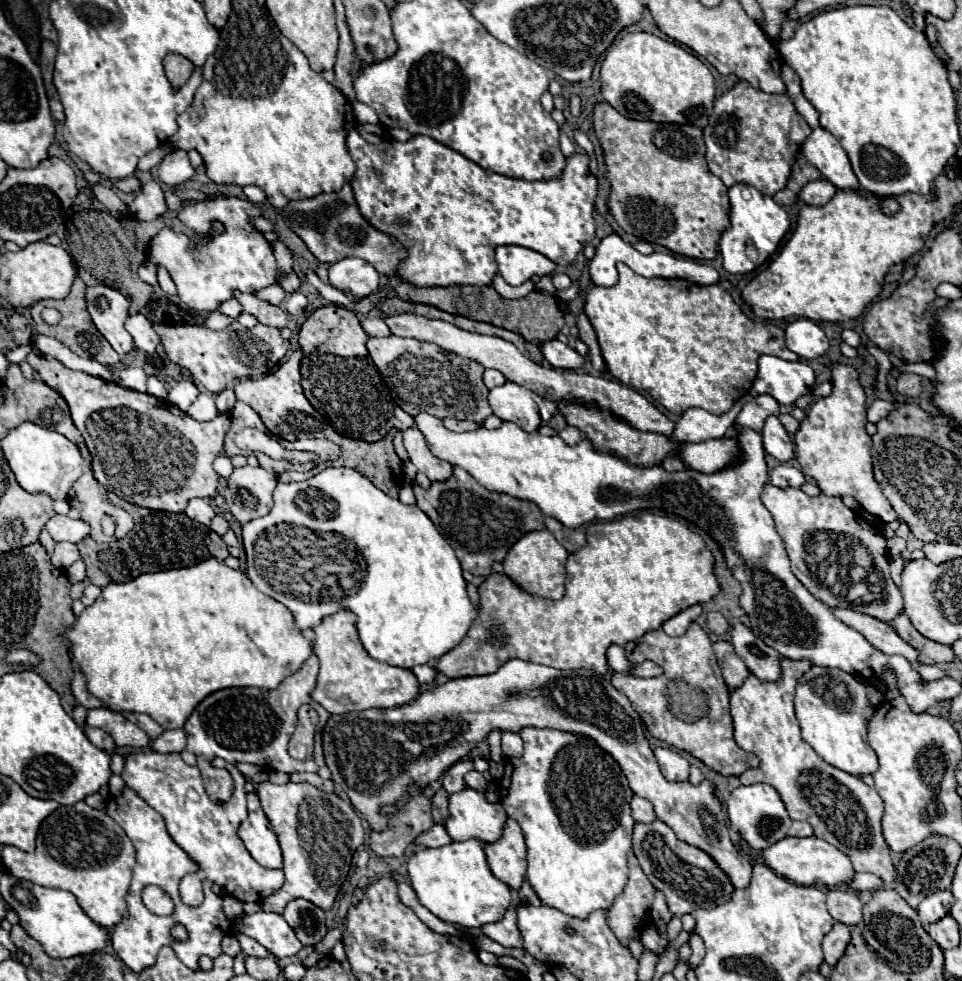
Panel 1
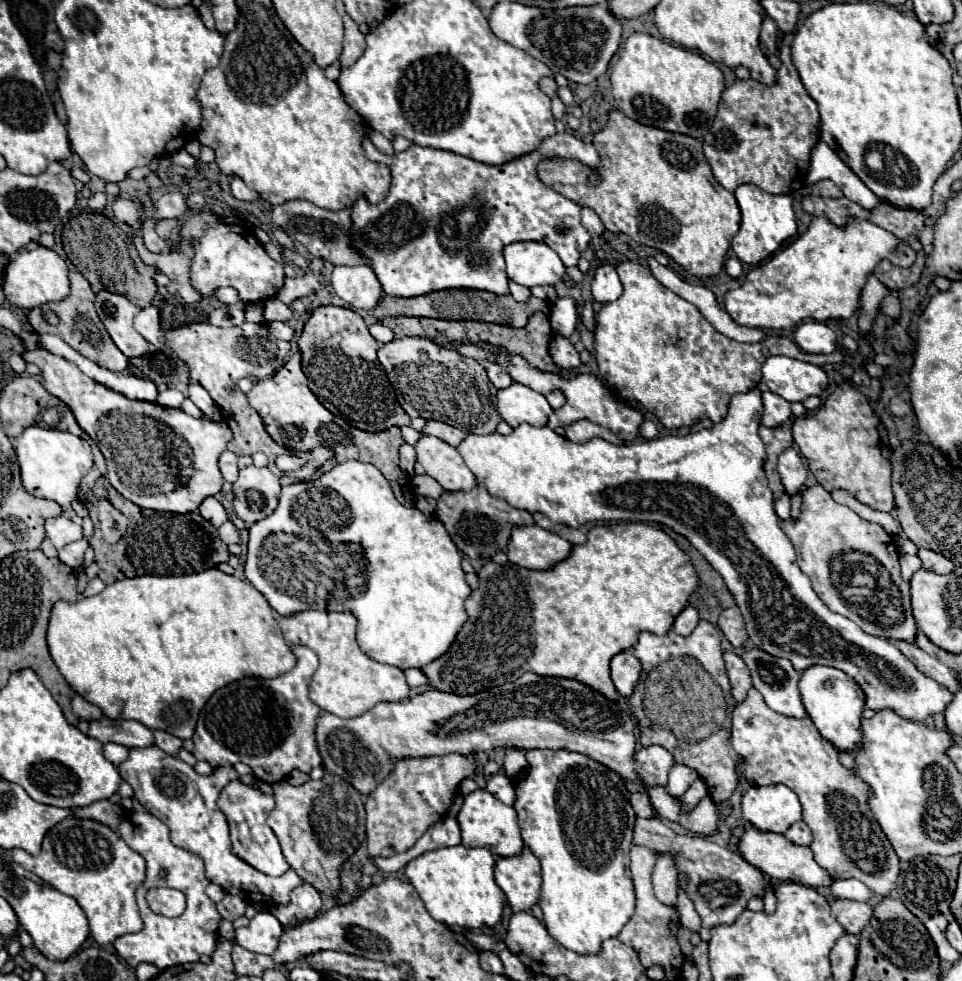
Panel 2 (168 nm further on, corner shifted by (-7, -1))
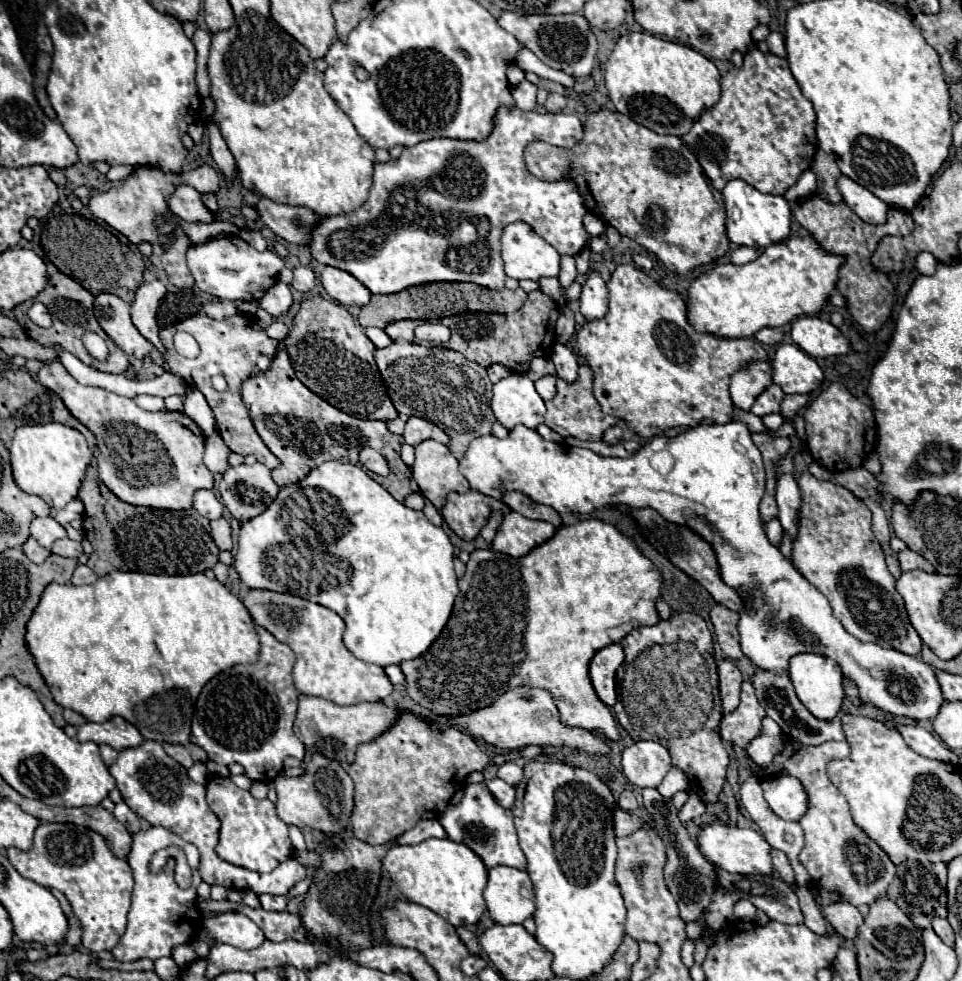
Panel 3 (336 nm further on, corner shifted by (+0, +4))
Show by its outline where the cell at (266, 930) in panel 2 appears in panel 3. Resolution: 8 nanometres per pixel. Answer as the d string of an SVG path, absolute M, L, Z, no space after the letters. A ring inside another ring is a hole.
M239 912L209 916L203 920L203 926L215 938L215 942L231 944L241 950L253 950L261 946L265 940L261 928L257 928L253 920L249 920L247 916L241 916Z

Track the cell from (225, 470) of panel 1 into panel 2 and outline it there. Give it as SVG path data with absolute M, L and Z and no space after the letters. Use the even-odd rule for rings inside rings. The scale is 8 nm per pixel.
M224 451L222 455L220 455L220 461L218 461L218 465L220 465L220 471L222 471L222 475L224 475L224 479L226 481L230 481L230 483L234 483L236 481L236 477L238 477L238 465L236 465L236 455L234 453L230 453L230 451Z

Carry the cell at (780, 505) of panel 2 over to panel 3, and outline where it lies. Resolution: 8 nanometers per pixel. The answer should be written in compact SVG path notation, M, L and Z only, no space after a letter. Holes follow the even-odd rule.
M771 520L771 522L765 526L765 530L767 530L767 538L779 548L781 538L783 538L783 528L781 528L779 520Z

